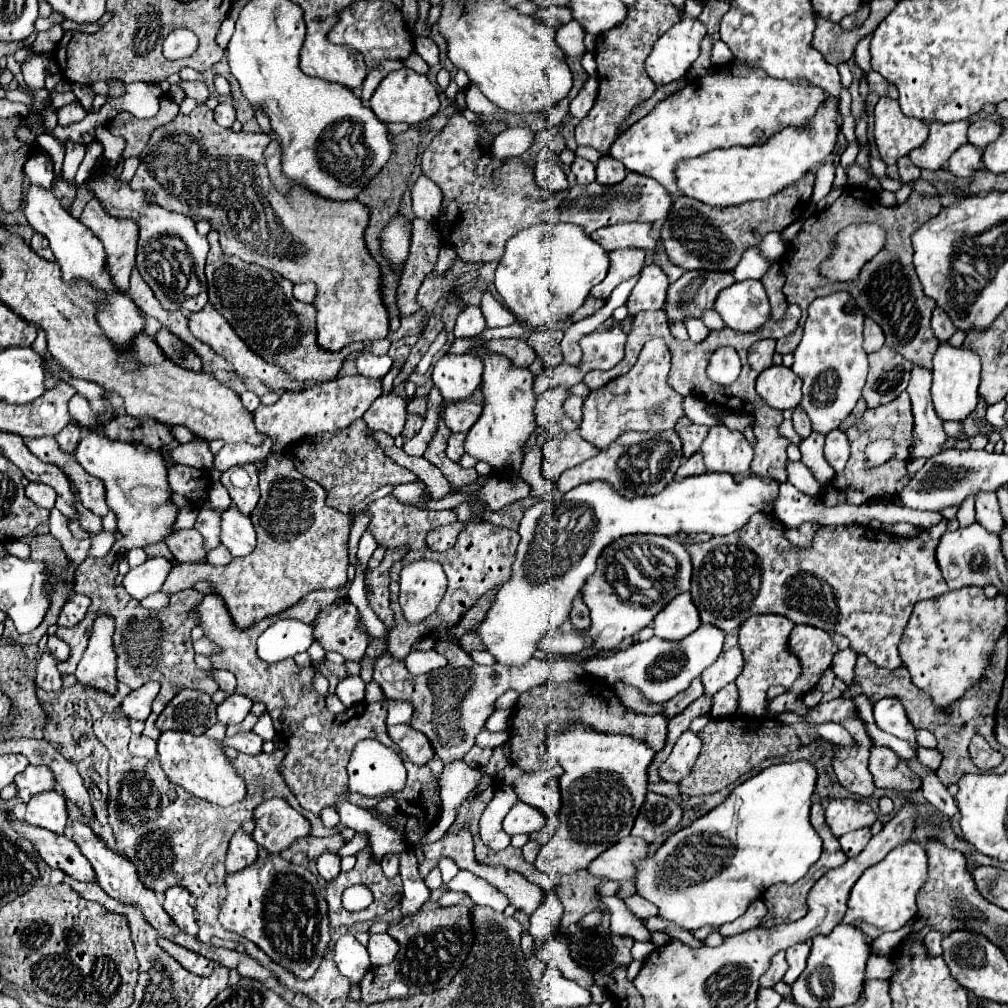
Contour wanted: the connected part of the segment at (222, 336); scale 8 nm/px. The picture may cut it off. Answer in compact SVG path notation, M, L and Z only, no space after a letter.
M206 303L206 307L204 309L200 309L200 311L196 311L196 313L190 313L188 315L188 327L190 327L190 331L192 331L192 335L196 337L196 339L200 339L202 343L206 343L206 345L210 345L218 355L222 355L228 363L230 363L230 367L236 371L236 373L240 373L240 375L248 375L248 377L258 377L262 383L266 383L270 389L282 389L282 391L302 391L302 383L298 383L298 381L292 381L286 373L284 373L284 369L280 369L278 365L272 365L272 363L266 363L266 361L262 361L262 357L258 357L256 353L252 353L246 345L244 345L244 341L234 333L234 329L228 325L228 321L212 307L212 303Z

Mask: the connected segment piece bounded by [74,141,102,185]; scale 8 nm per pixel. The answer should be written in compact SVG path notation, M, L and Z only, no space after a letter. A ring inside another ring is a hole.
M92 141L86 147L86 157L84 157L84 161L82 161L82 165L74 177L74 185L82 185L90 177L90 173L102 163L102 149L100 147L102 147L100 141Z

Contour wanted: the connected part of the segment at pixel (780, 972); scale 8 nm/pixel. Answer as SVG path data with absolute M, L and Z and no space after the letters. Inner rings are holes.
M778 951L778 953L772 957L772 965L770 965L770 969L760 977L760 987L772 987L774 983L782 981L786 969L788 969L786 953L784 953L784 951Z

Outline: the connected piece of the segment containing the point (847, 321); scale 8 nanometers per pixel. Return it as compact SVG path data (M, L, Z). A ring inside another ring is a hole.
M836 291L826 297L818 297L808 307L808 319L804 335L794 351L792 369L802 379L802 409L812 421L812 429L828 433L848 417L862 397L864 381L868 375L868 355L862 349L864 343L864 313L856 305L848 291ZM846 305L854 305L846 311Z

